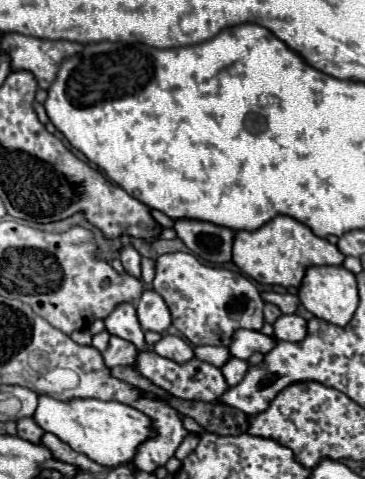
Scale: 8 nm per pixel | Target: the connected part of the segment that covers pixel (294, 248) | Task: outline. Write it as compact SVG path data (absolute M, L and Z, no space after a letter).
M276 216L274 220L266 222L262 228L254 232L238 230L234 232L234 258L232 262L252 280L266 284L266 286L300 286L304 272L310 264L322 266L322 264L334 264L340 266L344 256L338 252L336 246L326 242L324 238L318 238L312 234L312 230L290 218L290 216Z

